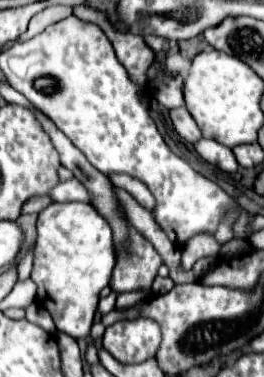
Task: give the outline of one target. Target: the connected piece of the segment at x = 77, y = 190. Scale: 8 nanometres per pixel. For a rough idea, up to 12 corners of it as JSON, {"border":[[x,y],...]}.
{"border":[[75,178],[59,182],[47,196],[55,202],[89,202],[85,186]]}

